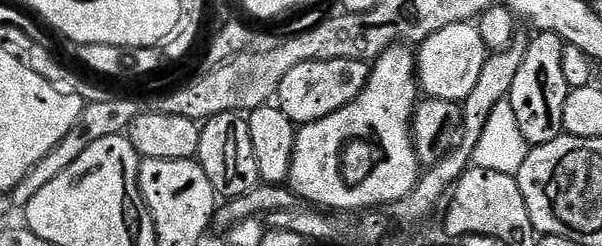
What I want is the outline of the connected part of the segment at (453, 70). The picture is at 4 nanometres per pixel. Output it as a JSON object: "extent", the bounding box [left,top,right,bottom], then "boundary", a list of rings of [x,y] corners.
{"extent":[415,22,487,104],"boundary":[[[472,22],[456,23],[447,25],[447,29],[439,29],[439,33],[431,33],[431,37],[416,48],[415,58],[417,82],[428,98],[462,104],[471,89],[475,89],[479,73],[483,73],[487,48],[479,29]]]}

